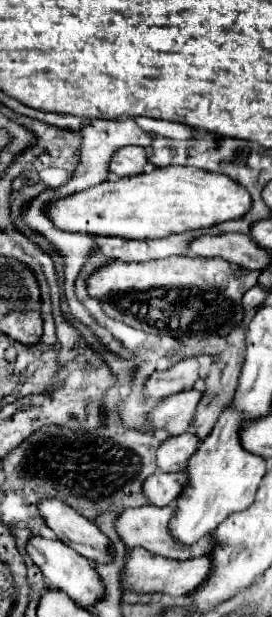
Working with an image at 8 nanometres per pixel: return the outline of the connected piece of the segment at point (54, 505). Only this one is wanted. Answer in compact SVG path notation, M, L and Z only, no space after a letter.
M47 498L39 502L39 514L45 524L55 532L55 536L77 550L81 556L87 556L91 562L109 562L109 538L97 530L93 522L83 518L71 506L61 500Z

